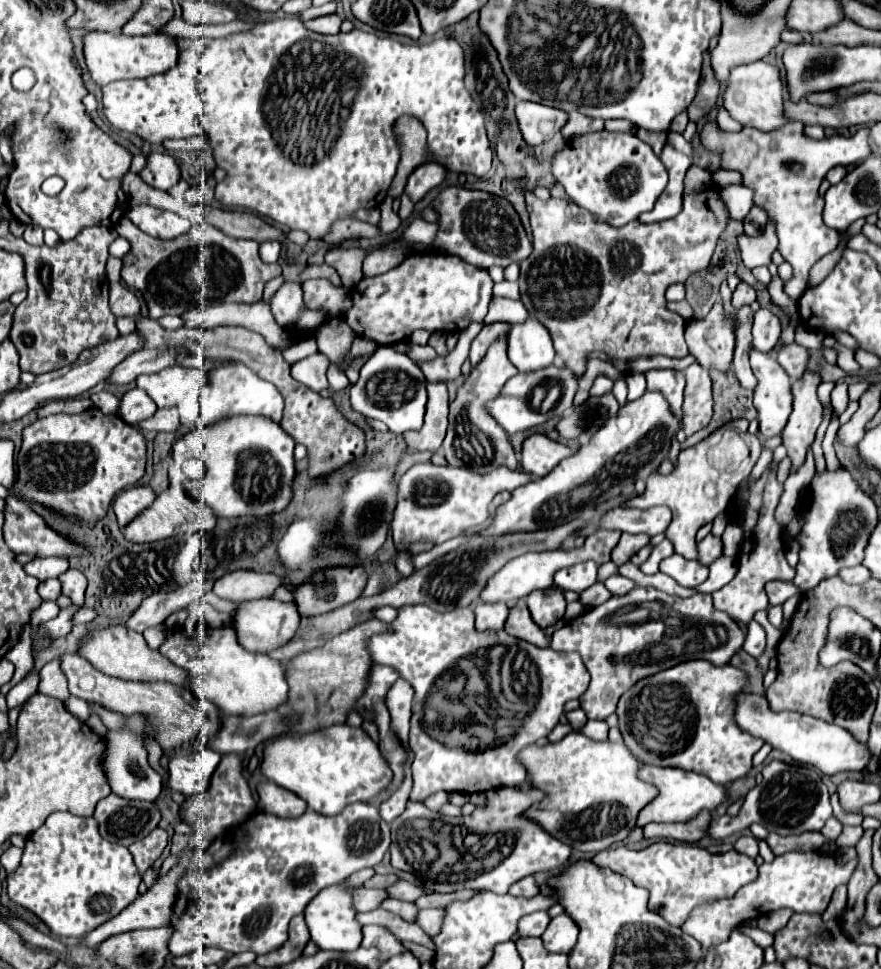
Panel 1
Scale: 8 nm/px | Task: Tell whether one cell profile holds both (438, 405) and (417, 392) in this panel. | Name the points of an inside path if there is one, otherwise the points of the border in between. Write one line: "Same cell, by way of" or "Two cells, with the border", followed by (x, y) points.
Two cells, with the border (402, 435), (405, 432), (417, 431), (423, 427), (424, 417), (426, 414), (426, 405), (428, 402), (428, 383)

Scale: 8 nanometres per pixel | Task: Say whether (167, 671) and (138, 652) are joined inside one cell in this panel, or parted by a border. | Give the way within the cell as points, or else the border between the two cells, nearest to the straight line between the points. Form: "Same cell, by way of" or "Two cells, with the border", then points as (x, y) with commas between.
Same cell, by way of (150, 667)

